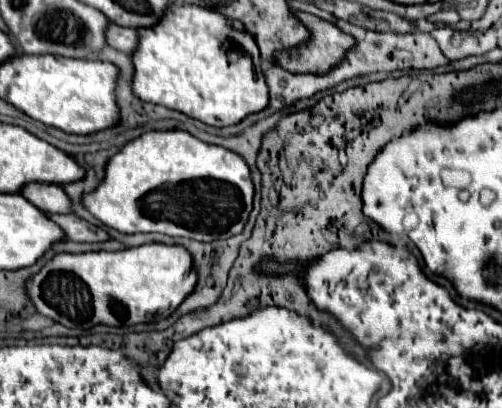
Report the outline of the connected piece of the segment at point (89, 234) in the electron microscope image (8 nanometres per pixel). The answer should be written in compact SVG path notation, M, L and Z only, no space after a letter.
M47 213L47 217L51 217L55 223L63 225L67 239L69 241L109 241L109 233L101 227L95 227L91 223L87 223L85 219L79 219L77 215L51 215Z

